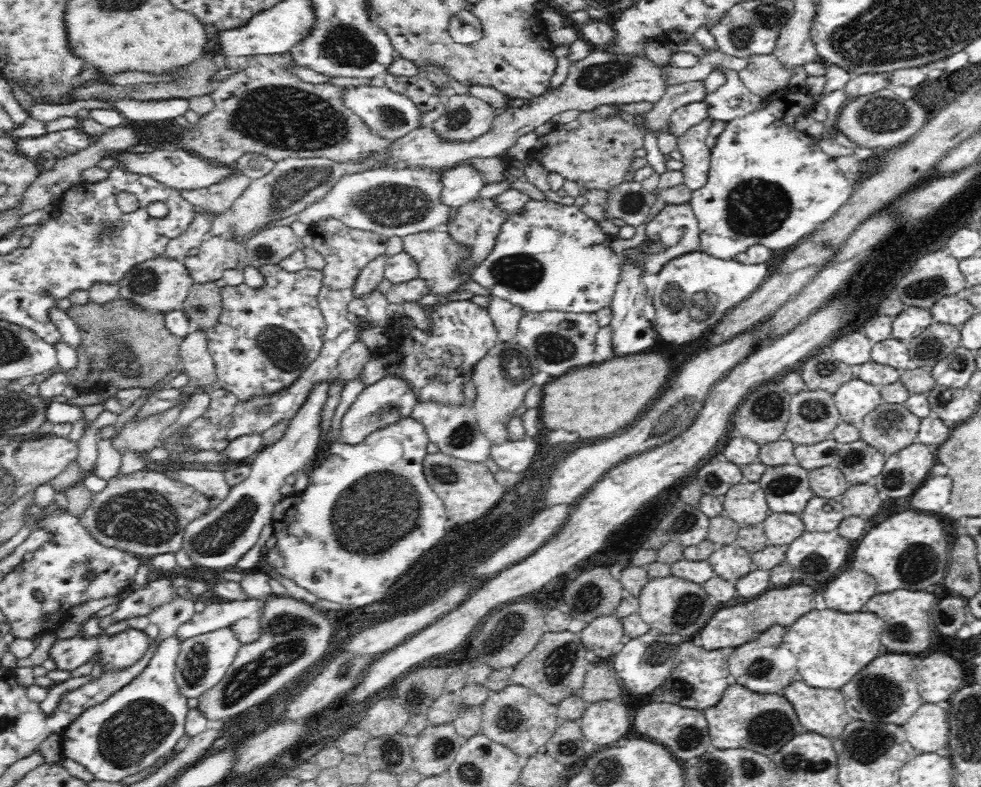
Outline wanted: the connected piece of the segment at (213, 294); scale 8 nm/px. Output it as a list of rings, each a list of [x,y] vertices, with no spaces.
[[[214,282],[193,283],[181,311],[195,330],[214,328],[222,314],[220,287]]]

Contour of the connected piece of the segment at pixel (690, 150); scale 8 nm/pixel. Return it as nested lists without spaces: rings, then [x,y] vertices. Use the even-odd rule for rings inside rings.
[[[704,118],[700,124],[690,126],[682,136],[677,137],[677,149],[682,154],[684,164],[681,169],[684,184],[691,191],[702,188],[707,181],[711,155],[706,146],[706,138],[714,121],[714,118]]]

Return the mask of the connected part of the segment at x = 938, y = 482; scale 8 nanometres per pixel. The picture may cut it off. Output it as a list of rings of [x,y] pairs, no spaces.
[[[934,476],[929,478],[912,495],[912,506],[924,512],[938,512],[944,504],[948,504],[950,496],[950,478],[948,476]]]

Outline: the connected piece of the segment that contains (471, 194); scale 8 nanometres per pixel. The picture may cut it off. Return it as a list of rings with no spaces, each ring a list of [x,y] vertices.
[[[467,164],[450,167],[441,177],[442,190],[439,194],[440,204],[457,210],[476,198],[484,187],[479,172]]]

